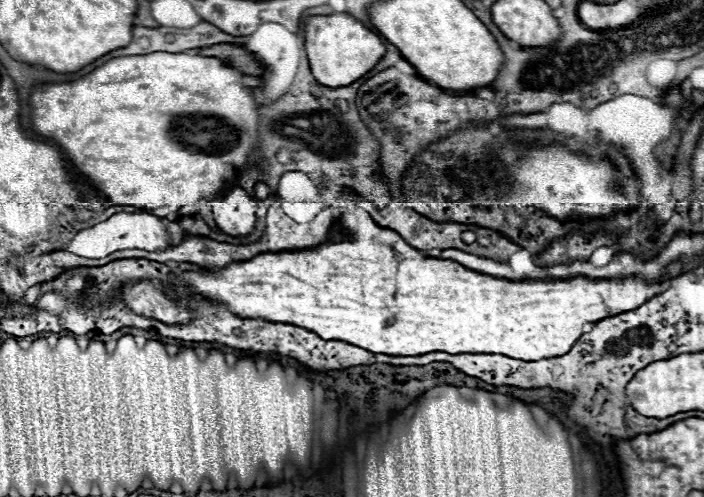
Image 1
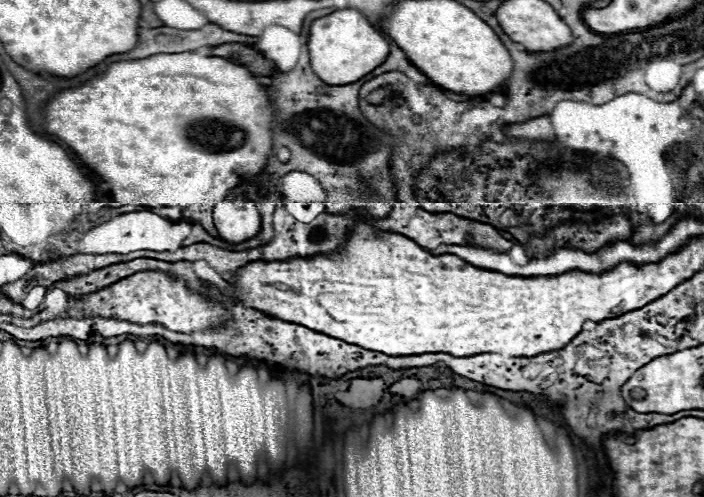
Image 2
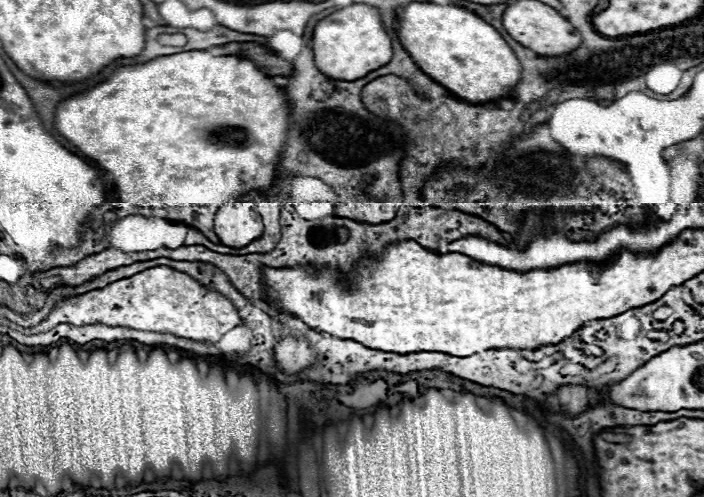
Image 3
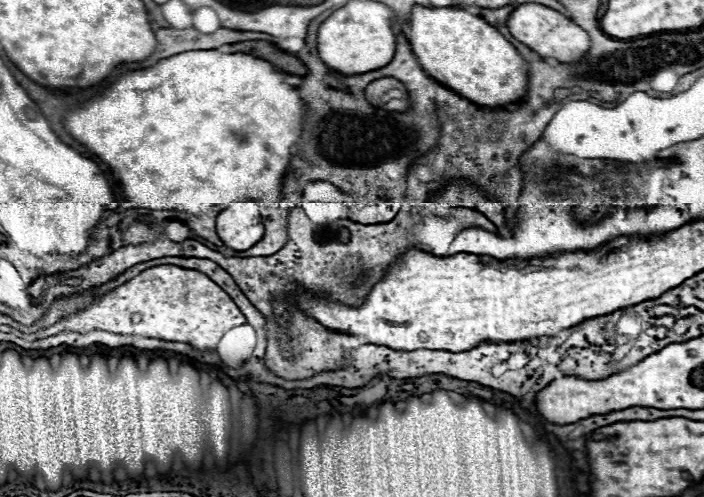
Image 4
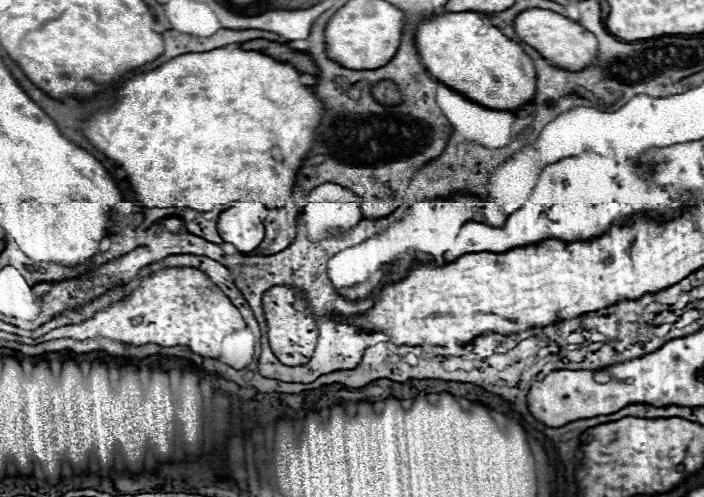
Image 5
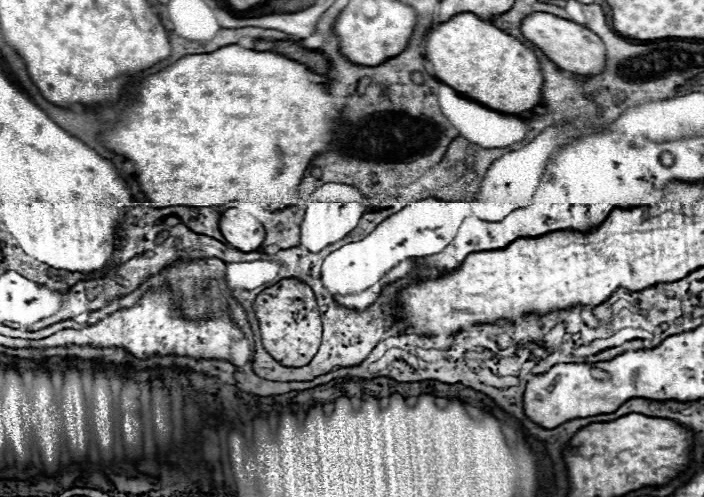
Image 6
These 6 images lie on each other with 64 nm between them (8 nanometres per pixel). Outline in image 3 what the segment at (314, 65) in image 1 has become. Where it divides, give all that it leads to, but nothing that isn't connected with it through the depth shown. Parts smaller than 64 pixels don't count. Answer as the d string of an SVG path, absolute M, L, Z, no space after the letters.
M350 4L334 14L322 18L314 28L312 50L316 66L328 76L338 80L358 80L372 72L372 68L380 68L388 64L392 58L392 38L388 36L380 10L368 4Z

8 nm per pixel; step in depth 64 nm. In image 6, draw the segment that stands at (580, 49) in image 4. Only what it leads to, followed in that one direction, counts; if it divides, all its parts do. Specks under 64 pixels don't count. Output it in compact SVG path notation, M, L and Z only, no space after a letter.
M536 12L536 14L530 14L524 18L522 34L526 40L534 42L562 70L582 74L582 76L596 76L606 70L606 48L604 48L602 40L592 30L588 30L576 22L558 18L554 14Z

